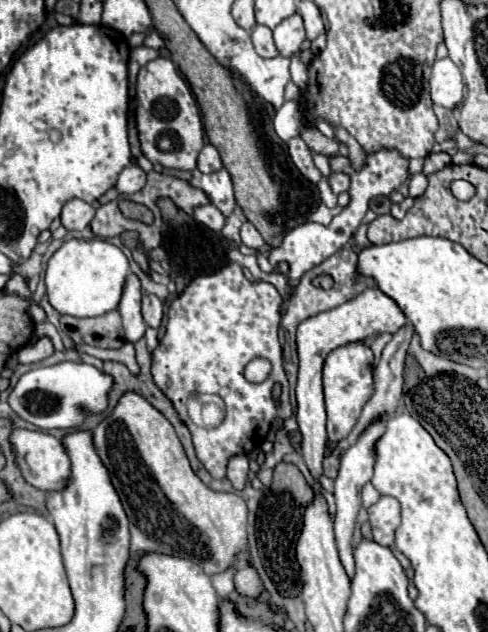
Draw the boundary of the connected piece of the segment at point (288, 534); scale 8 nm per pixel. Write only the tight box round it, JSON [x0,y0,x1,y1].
[255,464,313,598]

